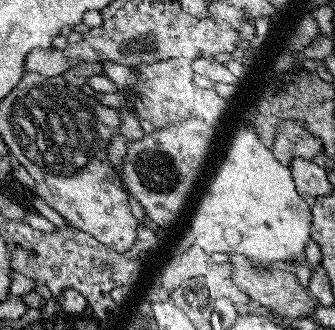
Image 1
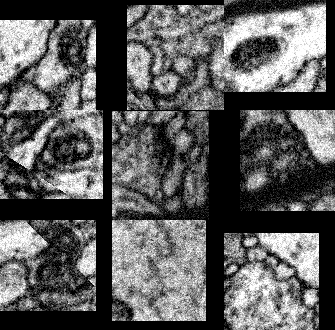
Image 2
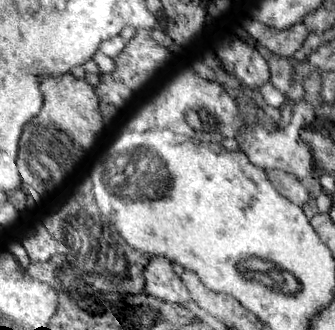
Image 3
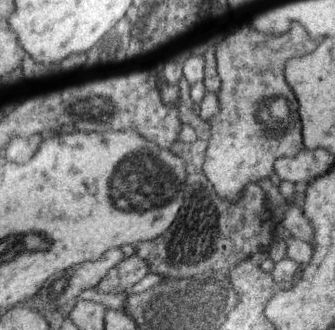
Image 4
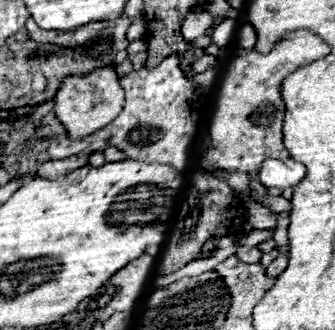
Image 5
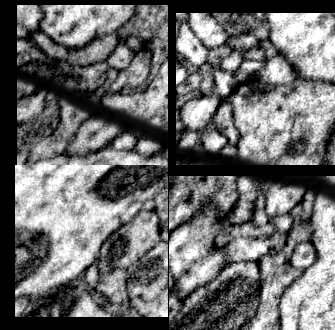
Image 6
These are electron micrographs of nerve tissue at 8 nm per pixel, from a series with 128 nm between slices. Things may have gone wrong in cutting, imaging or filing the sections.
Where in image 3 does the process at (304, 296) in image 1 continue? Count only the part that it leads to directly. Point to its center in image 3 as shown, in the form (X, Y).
(226, 310)

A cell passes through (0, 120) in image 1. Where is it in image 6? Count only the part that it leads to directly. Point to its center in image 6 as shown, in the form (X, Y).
(283, 133)

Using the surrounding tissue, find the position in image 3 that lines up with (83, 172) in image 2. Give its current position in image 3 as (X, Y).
(188, 139)

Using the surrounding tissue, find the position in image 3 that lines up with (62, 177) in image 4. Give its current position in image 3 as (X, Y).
(231, 188)

